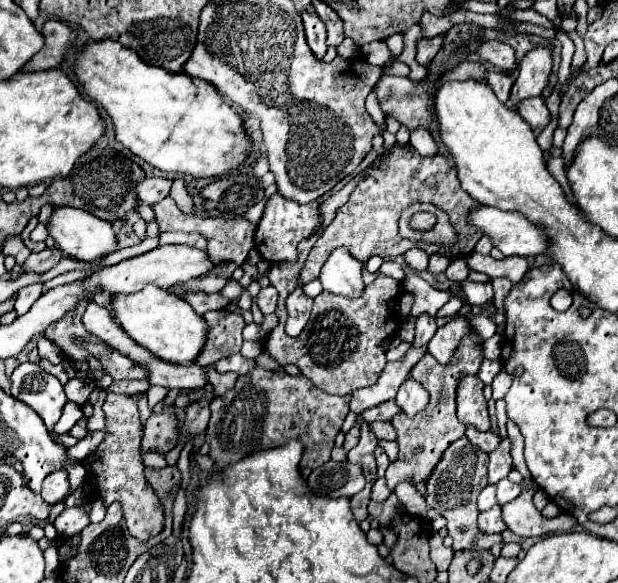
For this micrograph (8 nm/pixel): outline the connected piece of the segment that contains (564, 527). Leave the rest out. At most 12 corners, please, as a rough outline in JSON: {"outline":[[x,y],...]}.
{"outline":[[533,487],[501,507],[509,531],[521,537],[569,533],[577,519],[543,517]]}

